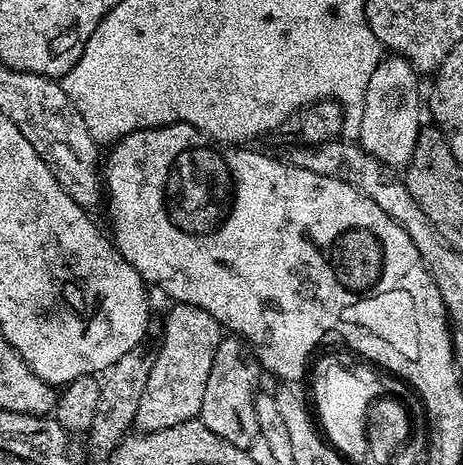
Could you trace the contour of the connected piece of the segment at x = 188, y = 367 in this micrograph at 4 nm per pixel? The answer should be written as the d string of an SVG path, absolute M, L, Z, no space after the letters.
M185 302L171 308L164 320L164 339L158 345L154 368L150 368L150 380L146 380L146 392L138 403L135 429L146 434L191 422L199 415L210 364L214 364L214 352L222 337L220 322L210 312Z

